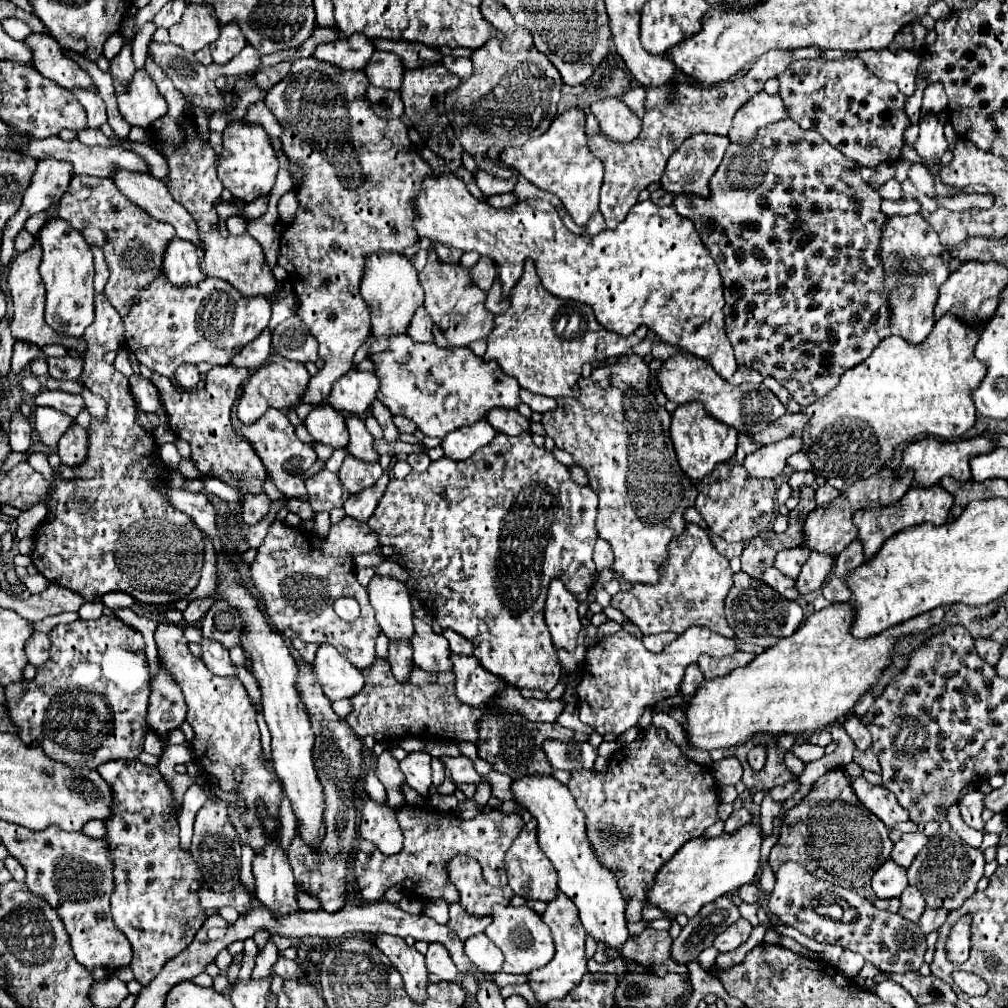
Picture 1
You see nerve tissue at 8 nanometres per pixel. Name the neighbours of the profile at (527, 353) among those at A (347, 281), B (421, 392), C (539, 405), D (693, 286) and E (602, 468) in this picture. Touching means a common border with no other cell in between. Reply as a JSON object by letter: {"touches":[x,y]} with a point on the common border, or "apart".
{"A":"apart","B":{"touches":[503,371]},"C":{"touches":[537,393]},"D":{"touches":[590,307]},"E":{"touches":[572,396]}}

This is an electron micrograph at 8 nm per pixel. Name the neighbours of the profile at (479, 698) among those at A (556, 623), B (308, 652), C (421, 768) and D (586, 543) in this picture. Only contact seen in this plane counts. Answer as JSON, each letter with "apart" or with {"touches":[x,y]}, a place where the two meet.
{"A":"apart","B":"apart","C":"apart","D":{"touches":[488,670]}}

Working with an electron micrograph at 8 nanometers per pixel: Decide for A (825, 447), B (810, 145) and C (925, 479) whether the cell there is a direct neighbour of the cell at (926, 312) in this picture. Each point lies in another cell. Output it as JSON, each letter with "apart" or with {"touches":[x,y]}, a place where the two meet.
{"A":{"touches":[914,342]},"B":{"touches":[882,278]},"C":"apart"}

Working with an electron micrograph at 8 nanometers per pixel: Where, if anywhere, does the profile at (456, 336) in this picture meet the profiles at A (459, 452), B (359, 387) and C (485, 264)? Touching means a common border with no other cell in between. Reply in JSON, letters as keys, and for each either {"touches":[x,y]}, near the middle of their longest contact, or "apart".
{"A":"apart","B":"apart","C":{"touches":[475,283]}}

